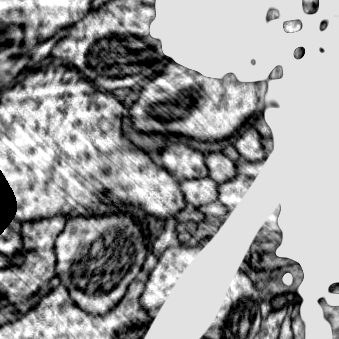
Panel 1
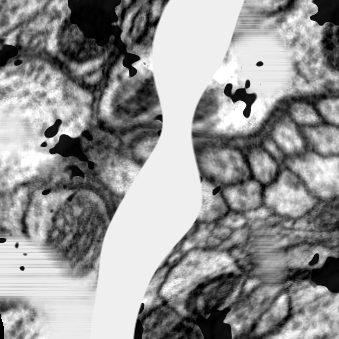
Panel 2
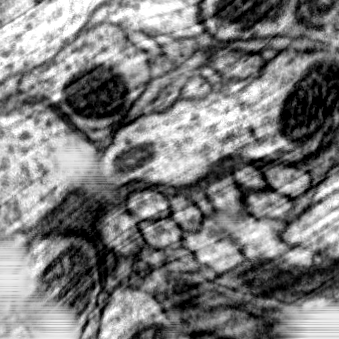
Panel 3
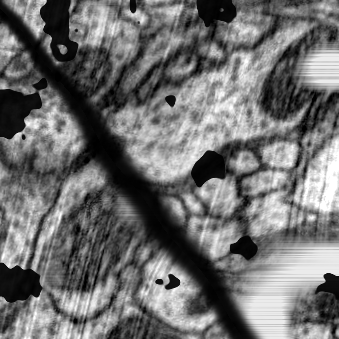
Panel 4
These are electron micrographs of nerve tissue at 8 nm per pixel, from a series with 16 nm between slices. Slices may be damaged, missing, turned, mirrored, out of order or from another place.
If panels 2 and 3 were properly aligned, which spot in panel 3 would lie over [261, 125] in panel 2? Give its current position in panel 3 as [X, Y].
[194, 177]

